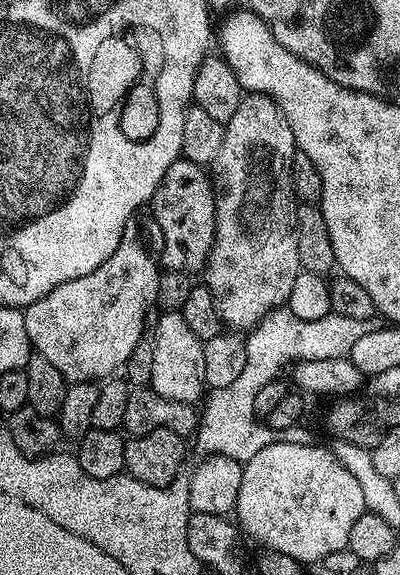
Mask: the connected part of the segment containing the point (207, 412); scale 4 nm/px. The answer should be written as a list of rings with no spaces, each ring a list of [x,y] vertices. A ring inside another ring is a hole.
[[[287,307],[271,312],[260,325],[247,333],[244,341],[246,366],[242,369],[242,374],[238,374],[238,378],[230,382],[230,386],[211,389],[203,401],[204,412],[202,408],[194,433],[194,441],[201,448],[201,453],[226,458],[244,456],[244,448],[224,448],[224,444],[244,444],[244,424],[248,424],[248,408],[254,410],[254,398],[261,388],[279,381],[282,376],[280,371],[284,367],[287,369],[301,361],[319,362],[322,358],[351,357],[354,346],[360,339],[381,326],[379,315],[374,315],[369,320],[359,320],[330,314],[326,318],[318,318],[318,322],[302,322],[302,318],[294,318]]]

